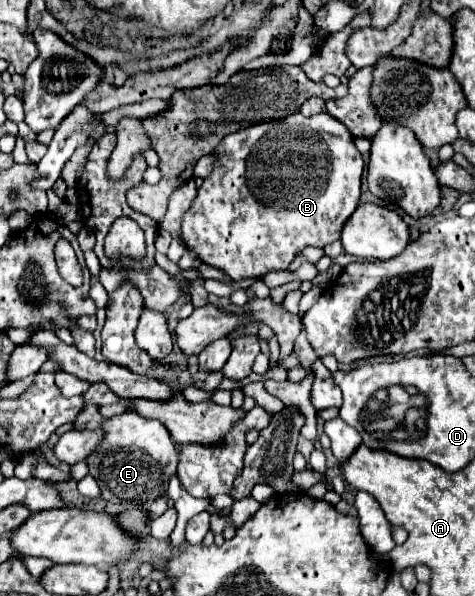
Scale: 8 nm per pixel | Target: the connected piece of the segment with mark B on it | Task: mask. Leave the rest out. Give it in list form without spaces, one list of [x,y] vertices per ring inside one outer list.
[[[296,112],[296,114],[292,114],[288,118],[282,118],[282,120],[272,120],[272,122],[262,122],[262,124],[256,124],[256,126],[242,128],[238,132],[228,134],[218,144],[216,156],[218,156],[218,162],[214,166],[214,172],[198,188],[196,200],[192,202],[190,210],[184,214],[184,220],[182,220],[182,238],[184,238],[184,244],[188,248],[192,248],[200,256],[202,262],[224,270],[232,280],[242,280],[242,278],[250,278],[250,276],[262,276],[262,274],[266,274],[270,270],[286,270],[290,266],[292,258],[304,246],[320,246],[320,248],[324,248],[326,244],[338,240],[342,224],[350,218],[350,214],[358,206],[360,176],[362,176],[364,160],[362,160],[360,152],[354,146],[354,136],[348,134],[348,128],[342,122],[336,122],[328,112],[320,112],[320,114],[310,116],[310,118],[306,118],[306,116],[302,116],[302,114]]]

